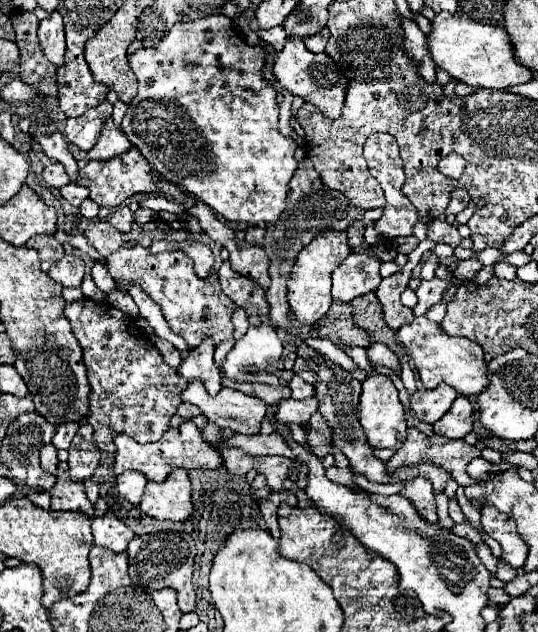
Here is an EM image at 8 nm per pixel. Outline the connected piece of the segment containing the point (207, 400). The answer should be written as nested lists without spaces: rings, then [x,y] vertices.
[[[200,381],[188,383],[188,389],[182,391],[182,401],[198,405],[202,413],[220,427],[244,435],[260,433],[260,423],[268,409],[268,405],[258,397],[226,387],[216,397],[210,397]]]

